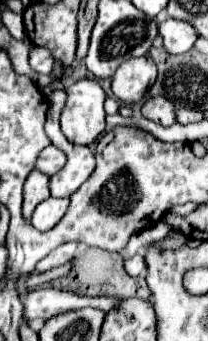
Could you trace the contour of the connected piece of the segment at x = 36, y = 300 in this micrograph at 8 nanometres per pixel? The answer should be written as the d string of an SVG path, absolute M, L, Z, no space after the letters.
M39 288L21 294L21 302L25 306L25 320L27 322L37 322L43 324L47 318L61 314L65 310L75 310L75 308L101 308L103 312L115 308L119 304L117 298L89 298L89 296L77 296L71 292L55 290L55 288Z

